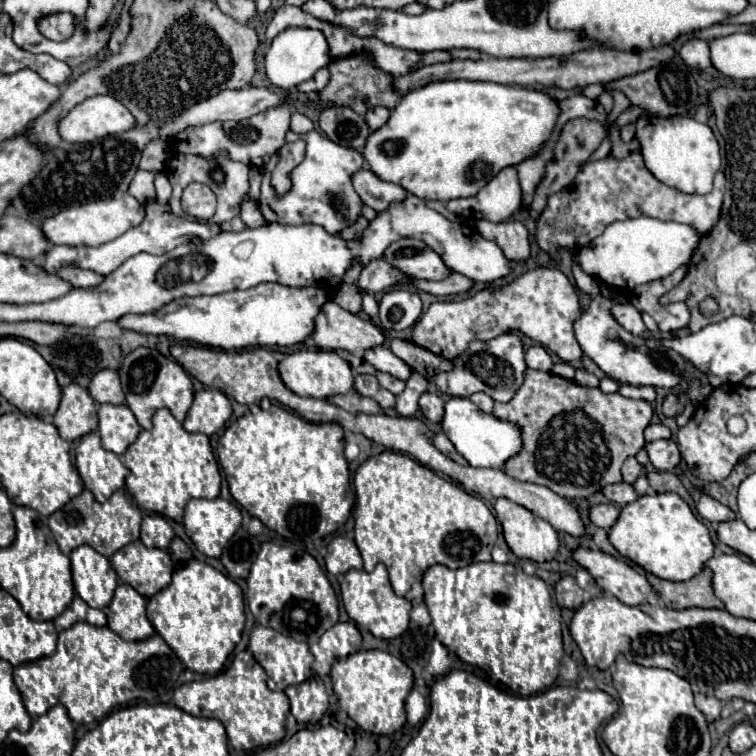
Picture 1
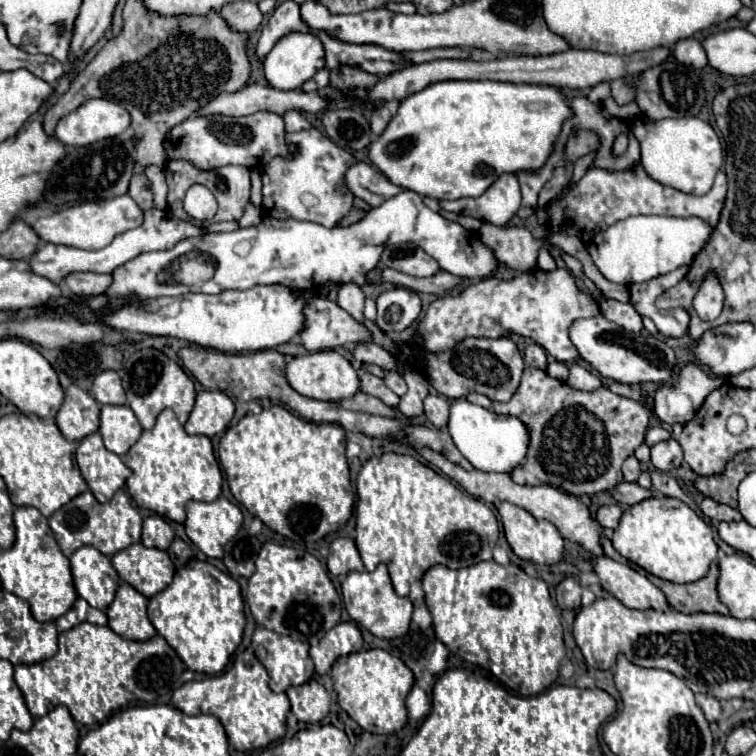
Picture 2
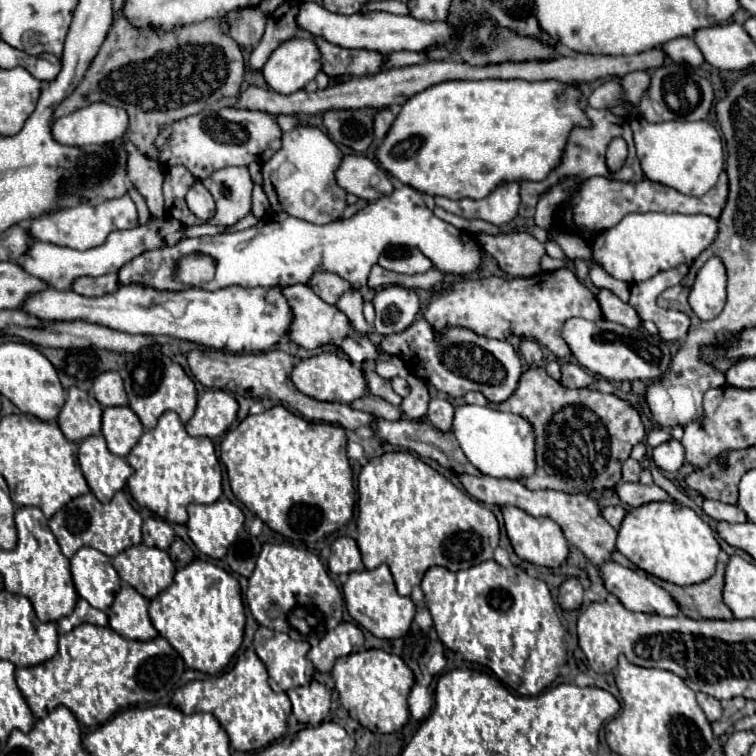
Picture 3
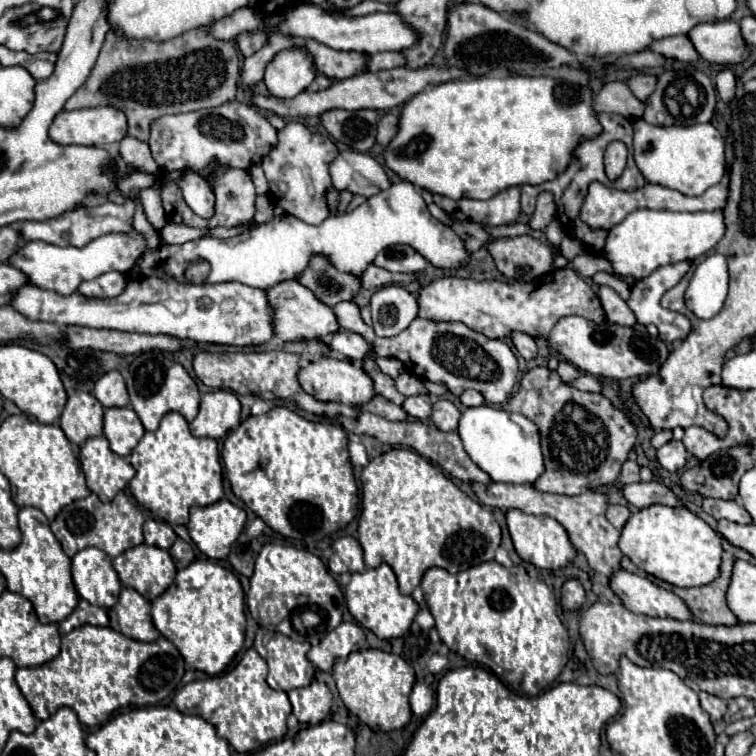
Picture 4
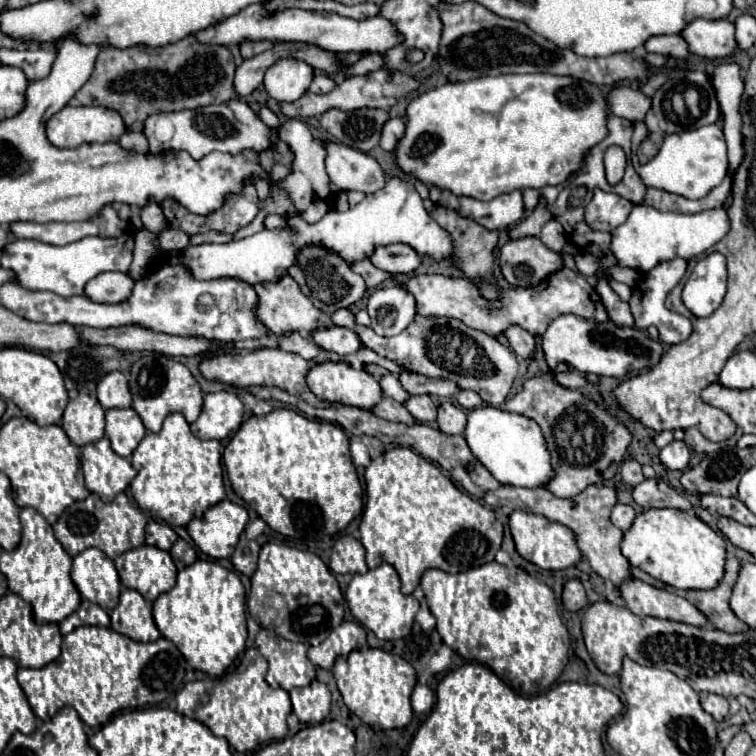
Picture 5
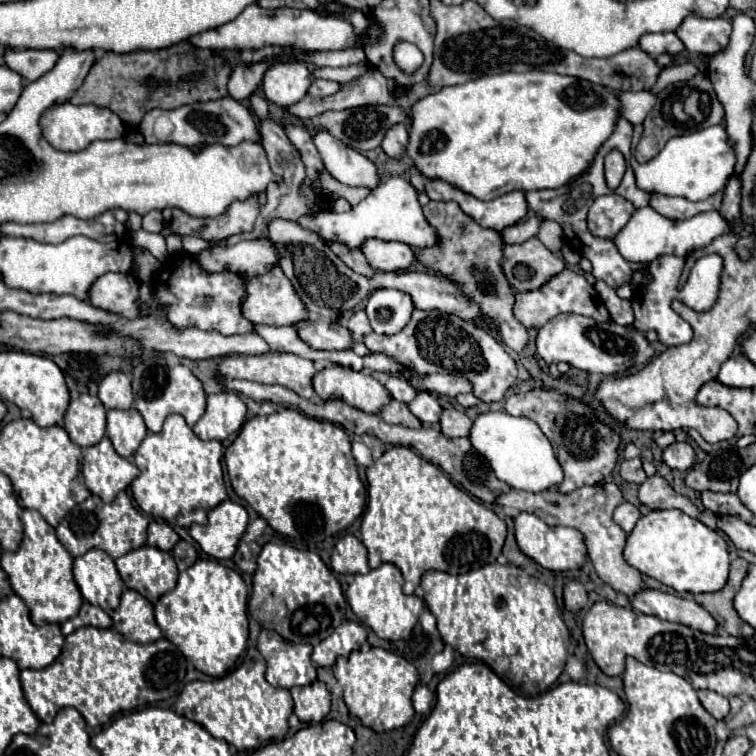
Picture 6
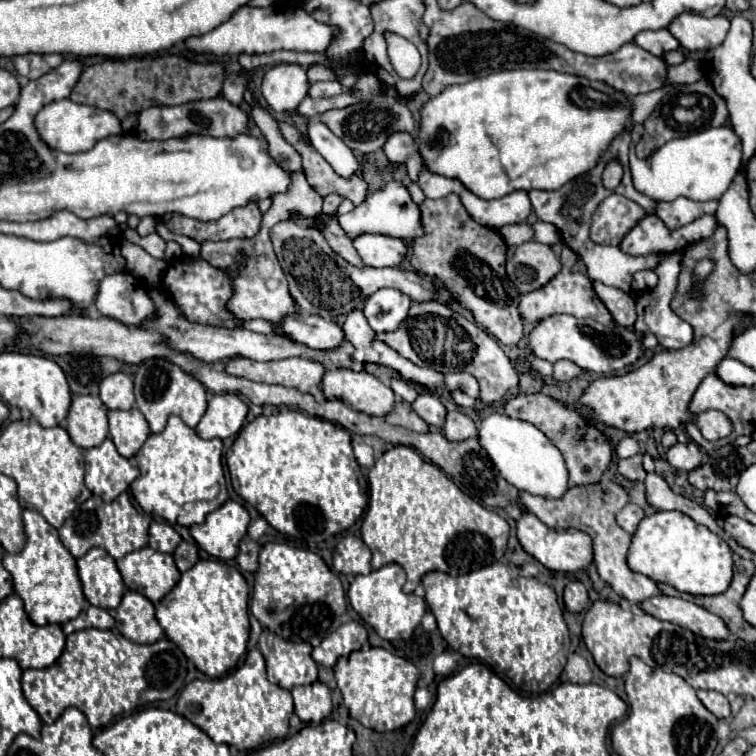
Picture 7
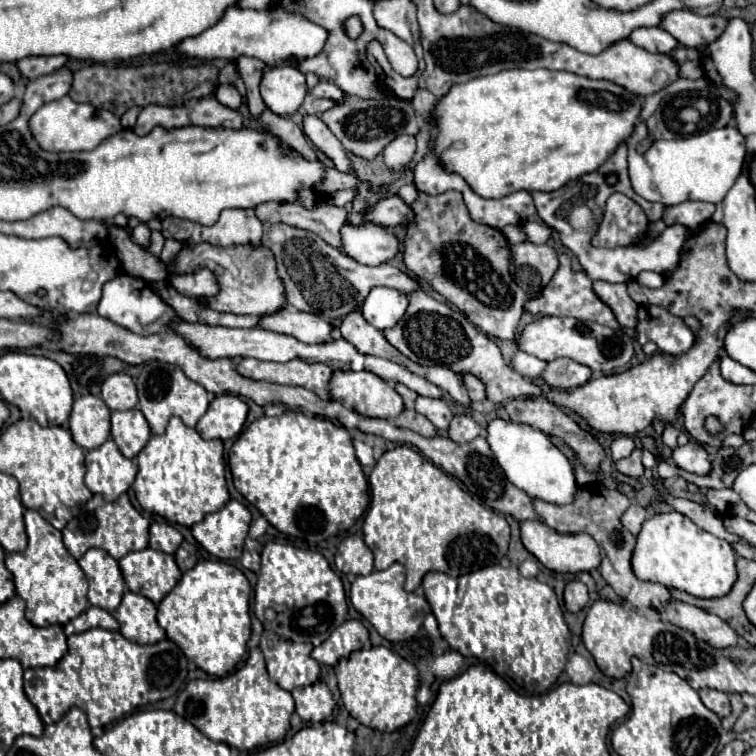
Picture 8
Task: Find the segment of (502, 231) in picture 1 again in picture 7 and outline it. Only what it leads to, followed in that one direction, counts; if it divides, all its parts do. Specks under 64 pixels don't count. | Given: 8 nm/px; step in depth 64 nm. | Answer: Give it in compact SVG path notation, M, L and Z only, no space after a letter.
M536 240L508 248L506 272L520 294L538 290L540 286L548 284L560 272L560 268L562 262L552 252L552 248Z

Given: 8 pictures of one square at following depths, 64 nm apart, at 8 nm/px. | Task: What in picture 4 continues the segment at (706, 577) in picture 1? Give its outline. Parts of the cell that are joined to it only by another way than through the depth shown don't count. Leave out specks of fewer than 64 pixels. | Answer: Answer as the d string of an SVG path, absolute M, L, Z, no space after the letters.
M724 552L722 554L722 564L720 564L720 576L712 580L710 584L698 586L698 588L678 588L668 582L662 582L654 576L648 576L654 584L658 584L664 590L674 592L684 600L692 616L704 624L724 624L732 626L738 622L738 618L732 614L732 610L726 606L726 588L730 582L730 572L732 572L734 556Z

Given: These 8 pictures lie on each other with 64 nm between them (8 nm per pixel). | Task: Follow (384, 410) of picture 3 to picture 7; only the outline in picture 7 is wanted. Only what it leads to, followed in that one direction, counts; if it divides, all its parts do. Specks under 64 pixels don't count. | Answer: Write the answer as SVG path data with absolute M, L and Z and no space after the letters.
M396 402L394 410L390 414L386 414L384 418L388 424L396 424L396 426L402 426L402 428L408 428L414 432L428 432L430 430L430 426L406 402Z

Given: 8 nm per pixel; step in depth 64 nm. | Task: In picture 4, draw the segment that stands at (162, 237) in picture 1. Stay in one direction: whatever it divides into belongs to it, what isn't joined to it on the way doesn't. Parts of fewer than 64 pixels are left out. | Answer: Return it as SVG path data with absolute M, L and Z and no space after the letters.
M132 230L128 234L100 236L84 248L74 248L74 246L60 248L60 246L36 240L36 242L22 244L20 250L10 258L10 264L16 266L18 270L22 270L28 276L30 284L34 284L38 288L54 290L54 292L66 296L66 294L76 292L76 288L82 280L92 280L92 278L98 278L100 274L106 274L112 270L128 272L144 250L146 250L146 238L136 230Z

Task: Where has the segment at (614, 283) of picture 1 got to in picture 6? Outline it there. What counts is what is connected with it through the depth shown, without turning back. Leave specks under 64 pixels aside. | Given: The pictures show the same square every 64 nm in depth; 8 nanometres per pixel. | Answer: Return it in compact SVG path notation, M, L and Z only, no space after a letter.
M646 206L646 208L636 208L632 218L628 220L628 224L620 230L620 234L616 234L614 244L620 250L622 258L628 258L628 262L654 262L660 256L666 254L680 254L680 256L688 256L694 250L702 250L706 248L714 238L726 234L726 228L730 232L730 224L728 220L718 212L702 212L696 214L688 220L672 220L666 218L662 214L658 214L654 208Z

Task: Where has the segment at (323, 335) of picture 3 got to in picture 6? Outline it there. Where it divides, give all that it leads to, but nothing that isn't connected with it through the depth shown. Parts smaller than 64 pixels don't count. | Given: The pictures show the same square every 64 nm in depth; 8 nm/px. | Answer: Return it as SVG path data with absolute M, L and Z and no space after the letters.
M274 266L268 274L264 276L254 276L244 280L246 282L246 292L248 298L242 304L244 316L254 322L254 324L268 324L268 326L294 326L296 322L306 322L308 320L308 308L304 306L302 298L296 294L292 282L284 276L280 266Z

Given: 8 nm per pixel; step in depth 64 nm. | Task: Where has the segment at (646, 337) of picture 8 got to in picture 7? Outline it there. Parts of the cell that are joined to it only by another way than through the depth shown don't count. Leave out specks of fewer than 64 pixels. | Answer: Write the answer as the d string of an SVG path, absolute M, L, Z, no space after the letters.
M668 254L668 258L664 258L664 262L660 262L660 266L656 266L656 276L658 276L658 284L650 290L650 292L642 292L636 298L636 312L638 312L638 320L634 324L634 330L638 334L646 334L652 332L656 334L658 342L662 348L666 350L676 350L676 348L684 348L692 342L692 326L688 322L682 322L670 308L672 298L676 296L676 286L678 286L678 274L680 274L680 254Z

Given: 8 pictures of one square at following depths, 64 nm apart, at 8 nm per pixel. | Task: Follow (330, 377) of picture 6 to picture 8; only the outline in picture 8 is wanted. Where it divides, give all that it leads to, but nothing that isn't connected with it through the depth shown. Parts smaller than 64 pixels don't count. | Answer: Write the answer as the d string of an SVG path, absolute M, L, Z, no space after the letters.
M336 370L328 382L332 400L340 400L346 408L370 418L396 418L402 410L398 392L372 372Z

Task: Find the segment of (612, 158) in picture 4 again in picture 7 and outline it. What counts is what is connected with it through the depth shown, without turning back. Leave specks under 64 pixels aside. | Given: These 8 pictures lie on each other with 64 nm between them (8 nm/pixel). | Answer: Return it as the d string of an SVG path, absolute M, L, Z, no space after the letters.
M614 158L614 160L610 160L610 162L606 164L602 180L604 180L604 186L606 186L608 190L614 190L614 188L620 184L620 180L622 180L622 164L620 164L620 160Z

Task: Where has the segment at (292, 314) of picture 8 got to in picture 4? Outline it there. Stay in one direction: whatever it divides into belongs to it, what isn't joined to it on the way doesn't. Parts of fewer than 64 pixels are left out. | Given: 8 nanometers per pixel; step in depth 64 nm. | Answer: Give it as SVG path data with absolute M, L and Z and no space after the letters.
M350 330L336 332L332 336L332 340L328 340L328 346L334 352L350 358L352 362L360 362L366 356L370 356L370 352L372 352L372 346L368 346L368 342L364 342L364 338L360 334L354 334Z

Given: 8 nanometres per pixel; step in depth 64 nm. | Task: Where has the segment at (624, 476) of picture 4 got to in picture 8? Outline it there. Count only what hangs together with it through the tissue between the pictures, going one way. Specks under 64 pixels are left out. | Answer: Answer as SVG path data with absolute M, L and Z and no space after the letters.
M634 450L628 458L622 458L616 462L616 468L618 472L622 472L624 476L630 476L630 478L642 478L644 476L644 466L642 466L642 450Z

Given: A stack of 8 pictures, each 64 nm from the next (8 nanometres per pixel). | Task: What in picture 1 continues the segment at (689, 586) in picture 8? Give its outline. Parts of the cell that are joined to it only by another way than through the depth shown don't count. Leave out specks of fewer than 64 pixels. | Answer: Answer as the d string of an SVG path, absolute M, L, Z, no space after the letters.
M674 492L646 494L622 506L616 524L608 532L608 538L624 558L636 562L646 572L672 582L690 580L714 554L714 544L710 540L708 528Z

